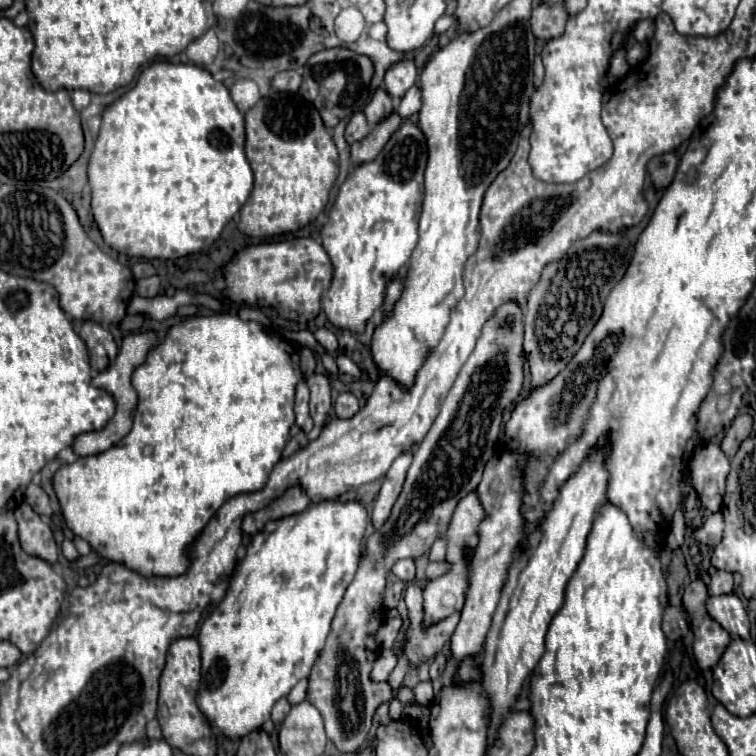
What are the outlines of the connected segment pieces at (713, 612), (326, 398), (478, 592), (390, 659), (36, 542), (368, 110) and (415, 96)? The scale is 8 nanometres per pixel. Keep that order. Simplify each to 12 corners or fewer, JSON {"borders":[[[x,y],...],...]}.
{"borders":[[[735,594],[709,596],[707,612],[731,636],[750,638],[750,622]],[[327,376],[307,378],[311,390],[313,430],[307,434],[315,440],[325,416],[331,410],[331,384]],[[523,456],[489,460],[485,520],[451,636],[457,664],[479,658],[523,538]],[[393,650],[375,660],[373,682],[385,682],[397,662]],[[29,504],[15,508],[21,548],[55,566],[51,528]],[[377,88],[365,106],[369,124],[377,124],[393,112],[393,98]],[[421,86],[409,88],[397,106],[401,118],[421,110]]]}

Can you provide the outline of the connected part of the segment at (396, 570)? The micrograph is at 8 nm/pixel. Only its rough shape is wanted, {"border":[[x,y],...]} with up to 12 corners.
{"border":[[411,558],[397,560],[391,572],[401,580],[415,578]]}

